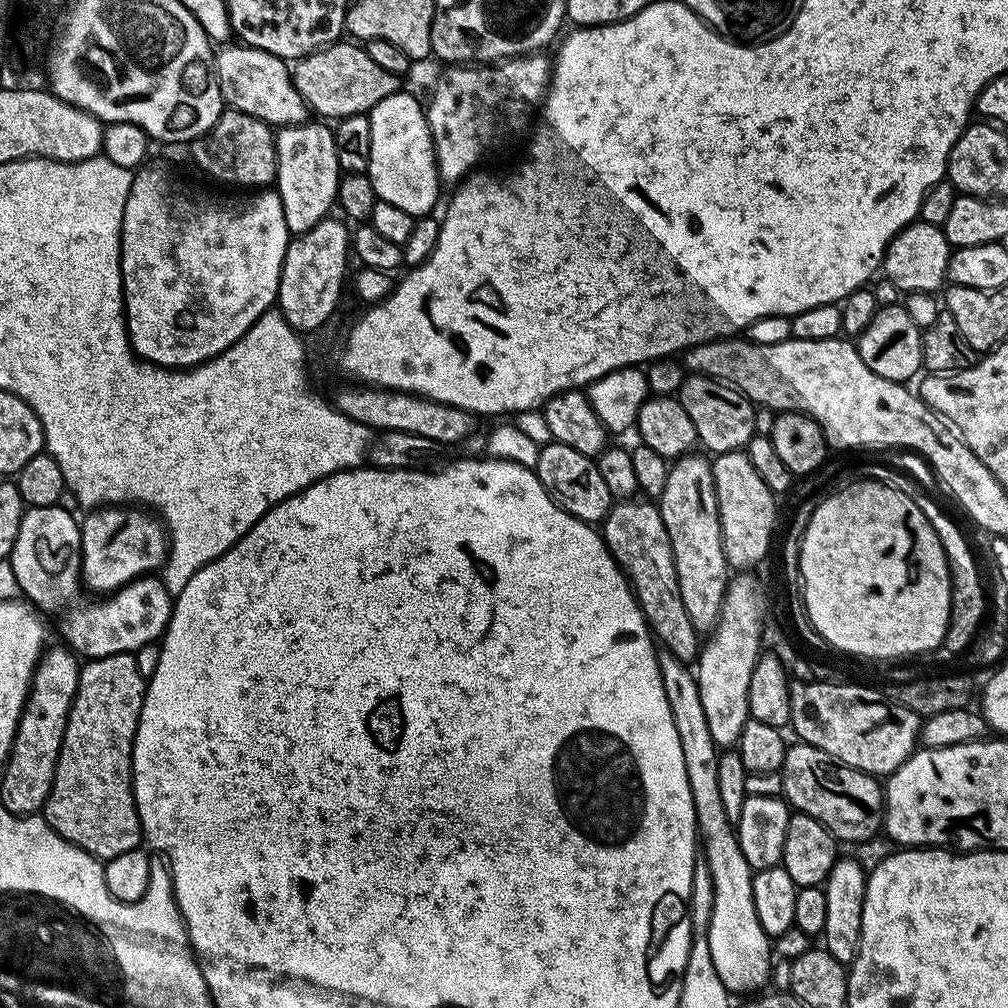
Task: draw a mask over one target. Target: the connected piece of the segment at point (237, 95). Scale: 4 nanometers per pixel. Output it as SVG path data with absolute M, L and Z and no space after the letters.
M240 42L221 48L224 49L215 53L214 67L228 108L236 108L273 126L303 124L309 119L309 106L302 94L298 94L286 61L274 54L266 54L266 50L250 48Z

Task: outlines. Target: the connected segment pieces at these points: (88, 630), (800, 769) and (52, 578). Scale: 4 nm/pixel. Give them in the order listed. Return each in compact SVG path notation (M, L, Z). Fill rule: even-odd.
M152 574L97 600L100 600L97 604L74 605L60 620L60 632L68 639L67 647L81 657L94 660L123 652L134 654L142 646L157 643L168 629L174 603L163 579Z
M796 742L789 747L786 762L782 769L784 777L783 799L797 812L805 812L810 818L822 822L837 841L852 840L859 842L875 837L881 831L884 819L884 789L881 781L867 772L860 772L856 768L845 768L837 764L831 756L822 750L803 742Z
M51 504L50 506L29 507L22 518L22 530L18 530L18 542L14 542L14 550L10 557L10 563L14 570L14 578L18 578L18 586L25 601L31 602L41 613L60 612L67 604L72 604L80 596L82 589L82 577L80 574L80 524L70 513L60 504Z

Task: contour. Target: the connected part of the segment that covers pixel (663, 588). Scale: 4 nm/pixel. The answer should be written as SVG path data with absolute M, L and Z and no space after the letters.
M629 498L613 503L602 521L602 535L604 544L632 585L644 620L659 647L679 660L695 661L702 647L702 636L694 630L686 614L682 590L678 590L678 570L674 566L670 534L666 534L666 522L662 522L659 507L648 498Z

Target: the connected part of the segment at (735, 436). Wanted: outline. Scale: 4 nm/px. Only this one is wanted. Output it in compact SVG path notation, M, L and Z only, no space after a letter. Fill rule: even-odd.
M688 374L682 382L678 399L682 410L690 414L690 422L694 422L697 441L701 445L705 444L709 448L707 449L709 453L719 454L747 449L752 437L757 435L755 430L757 405L731 384L715 380L712 376Z

